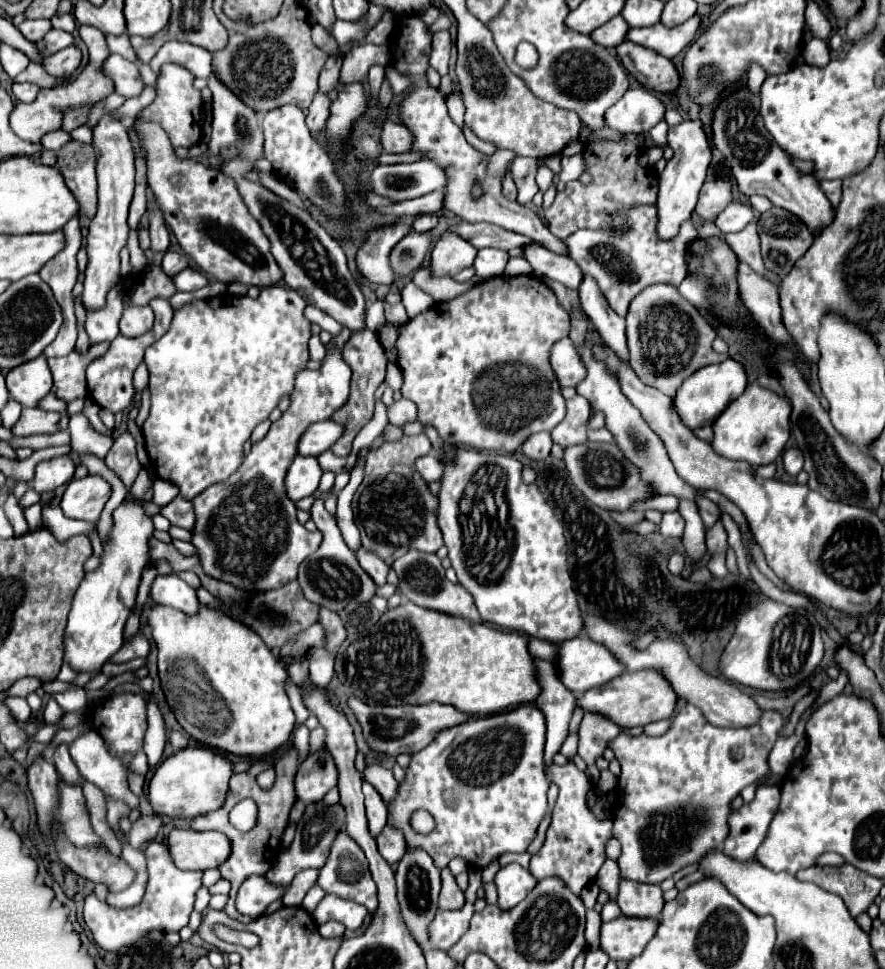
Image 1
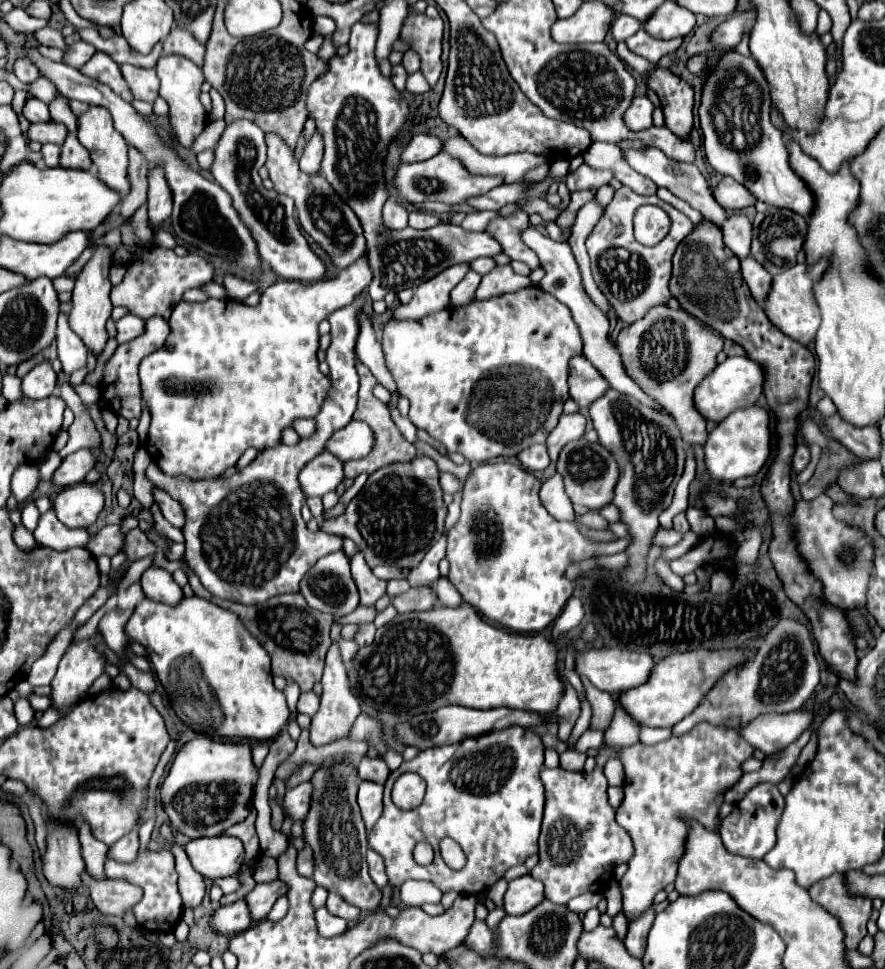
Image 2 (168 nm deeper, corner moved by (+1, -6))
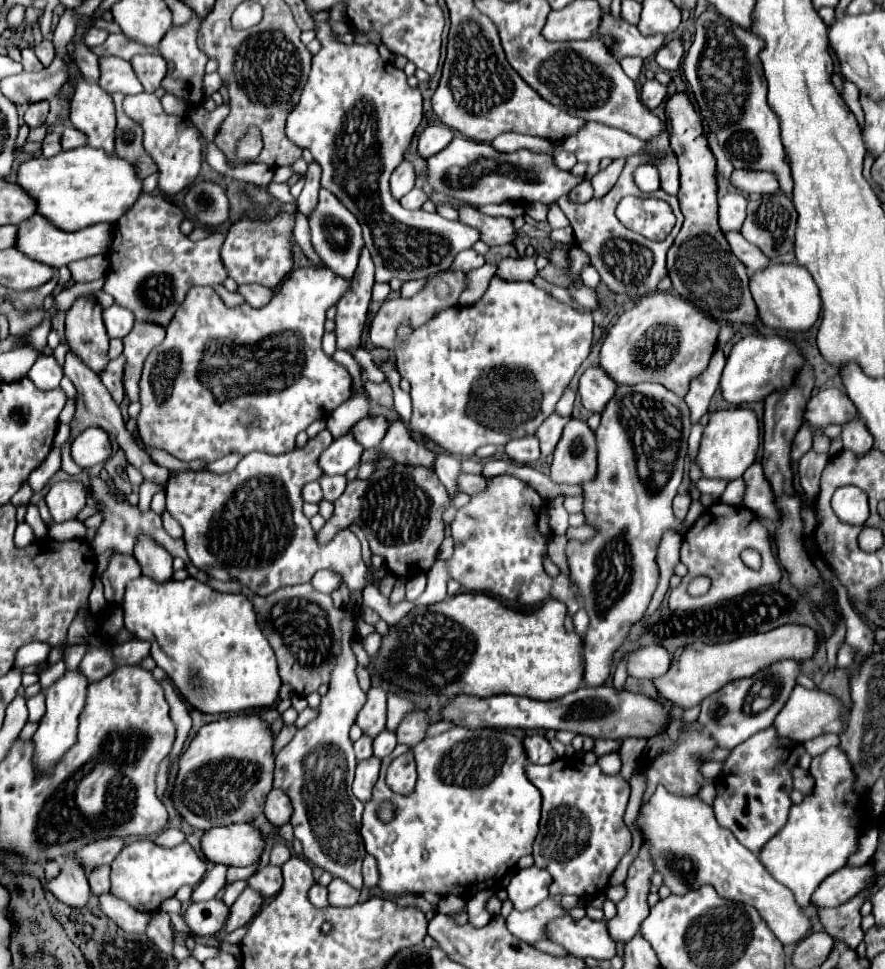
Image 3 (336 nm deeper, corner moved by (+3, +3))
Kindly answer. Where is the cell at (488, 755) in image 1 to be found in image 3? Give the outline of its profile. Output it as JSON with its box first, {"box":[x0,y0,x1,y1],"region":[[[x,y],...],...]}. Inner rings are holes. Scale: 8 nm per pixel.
{"box":[362,727,540,901],"region":[[[454,727],[442,735],[426,737],[412,749],[418,765],[418,781],[414,793],[400,795],[388,789],[384,777],[392,759],[406,751],[406,745],[396,745],[396,749],[382,759],[382,769],[374,785],[372,799],[364,803],[362,839],[364,849],[378,863],[378,887],[390,895],[422,895],[428,891],[438,897],[456,895],[464,901],[472,899],[482,889],[492,889],[508,873],[508,869],[516,867],[520,857],[532,853],[532,843],[538,835],[540,795],[538,789],[524,777],[524,765],[528,763],[528,759],[522,741],[510,733],[494,729],[472,731],[464,727]],[[382,801],[390,801],[396,805],[396,819],[390,823],[382,823],[376,817],[376,809]]]}

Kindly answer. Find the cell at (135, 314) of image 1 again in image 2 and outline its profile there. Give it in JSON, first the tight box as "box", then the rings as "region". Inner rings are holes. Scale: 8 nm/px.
{"box":[116,314,146,344],"region":[[[126,314],[124,318],[120,318],[116,322],[116,330],[118,330],[116,340],[118,340],[118,344],[124,344],[124,342],[134,340],[136,336],[140,336],[144,332],[144,326],[146,326],[146,322],[142,318],[134,316],[134,314]]]}

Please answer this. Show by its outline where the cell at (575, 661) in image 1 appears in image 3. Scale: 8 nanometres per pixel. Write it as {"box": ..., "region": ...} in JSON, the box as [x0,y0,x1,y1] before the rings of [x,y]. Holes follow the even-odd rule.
{"box":[628,645,672,679],"region":[[[662,645],[634,649],[628,657],[628,673],[636,679],[658,679],[672,663],[672,655]]]}

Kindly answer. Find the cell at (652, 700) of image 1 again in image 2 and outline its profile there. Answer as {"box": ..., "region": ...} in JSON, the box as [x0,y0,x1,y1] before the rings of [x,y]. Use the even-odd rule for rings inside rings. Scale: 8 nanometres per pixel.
{"box":[618,650,752,728],"region":[[[696,650],[686,654],[672,654],[654,666],[650,678],[644,684],[622,692],[618,702],[638,726],[672,728],[684,716],[688,716],[696,704],[700,704],[704,694],[730,666],[736,666],[748,656],[752,656],[752,650]]]}

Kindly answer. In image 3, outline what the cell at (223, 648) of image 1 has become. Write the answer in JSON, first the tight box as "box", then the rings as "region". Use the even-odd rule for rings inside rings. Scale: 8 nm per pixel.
{"box":[122,575,280,713],"region":[[[140,575],[126,585],[122,599],[124,627],[134,631],[138,639],[152,643],[152,657],[160,669],[168,673],[182,697],[202,713],[234,713],[252,707],[272,707],[278,701],[280,675],[274,651],[256,619],[256,611],[242,593],[220,593],[206,583],[188,577],[184,581],[168,579],[158,583]]]}

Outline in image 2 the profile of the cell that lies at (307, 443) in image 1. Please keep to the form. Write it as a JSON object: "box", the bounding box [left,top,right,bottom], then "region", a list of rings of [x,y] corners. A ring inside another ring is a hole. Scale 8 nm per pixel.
{"box":[326,420,374,462],"region":[[[352,420],[348,426],[330,436],[330,440],[326,442],[326,450],[344,462],[364,458],[372,450],[372,444],[374,436],[372,430],[368,430],[368,424]]]}

